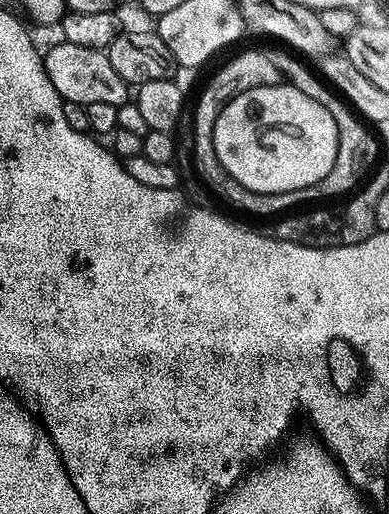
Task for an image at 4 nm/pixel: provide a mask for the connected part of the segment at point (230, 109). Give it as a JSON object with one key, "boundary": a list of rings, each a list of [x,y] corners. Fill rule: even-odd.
{"boundary":[[[289,82],[262,85],[232,97],[216,118],[214,142],[224,170],[240,186],[264,194],[320,182],[332,170],[338,153],[336,118]]]}

